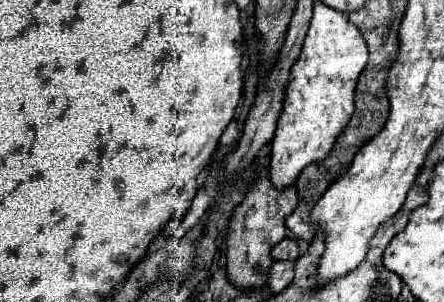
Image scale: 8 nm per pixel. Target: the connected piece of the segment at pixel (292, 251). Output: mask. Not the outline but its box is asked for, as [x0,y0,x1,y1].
[271,238,299,260]

